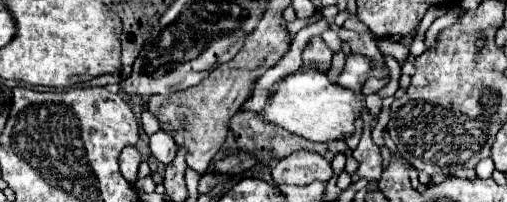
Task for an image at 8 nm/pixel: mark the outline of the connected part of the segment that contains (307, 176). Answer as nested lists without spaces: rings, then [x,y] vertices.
[[[307,150],[293,152],[291,156],[277,160],[271,170],[275,184],[297,184],[297,186],[309,184],[313,180],[325,182],[331,178],[331,174],[333,174],[331,162]]]

